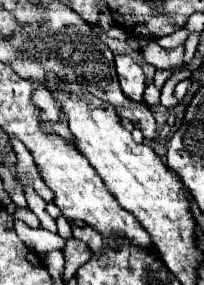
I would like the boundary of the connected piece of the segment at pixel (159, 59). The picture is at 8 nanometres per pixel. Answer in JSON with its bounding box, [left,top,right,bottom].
[143,42,185,70]

